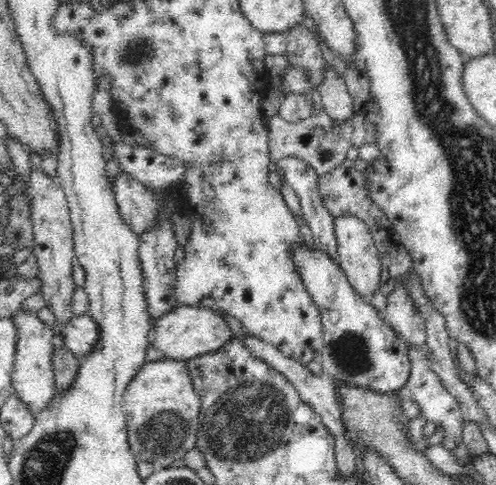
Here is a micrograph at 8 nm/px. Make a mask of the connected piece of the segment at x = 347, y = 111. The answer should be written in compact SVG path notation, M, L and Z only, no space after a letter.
M326 68L322 84L316 88L321 94L324 110L330 118L345 121L356 113L345 78L338 76L334 68Z

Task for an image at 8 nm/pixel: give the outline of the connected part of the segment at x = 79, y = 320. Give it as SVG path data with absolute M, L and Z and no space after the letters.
M88 314L76 316L63 326L64 345L77 358L84 358L94 350L94 344L100 338L99 326Z

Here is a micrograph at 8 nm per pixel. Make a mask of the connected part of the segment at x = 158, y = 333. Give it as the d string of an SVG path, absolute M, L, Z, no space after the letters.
M179 305L176 309L166 312L162 318L154 322L153 330L156 338L150 344L158 349L165 359L185 362L200 354L214 352L234 339L230 325L225 322L224 316L209 309L194 306Z

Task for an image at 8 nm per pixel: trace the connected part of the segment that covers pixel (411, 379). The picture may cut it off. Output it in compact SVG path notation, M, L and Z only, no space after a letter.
M409 346L408 357L411 360L411 371L404 387L410 391L410 399L420 407L420 416L426 419L426 423L433 422L436 425L435 430L443 432L442 446L450 451L454 450L462 440L462 428L464 428L458 401L444 388L440 377L431 369L429 358L420 348Z

